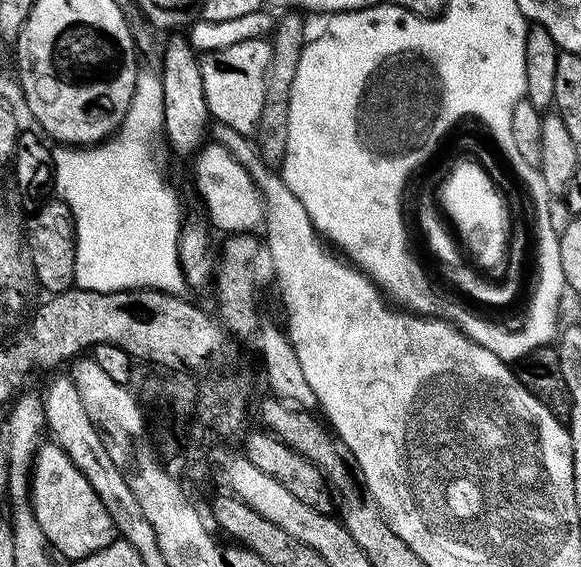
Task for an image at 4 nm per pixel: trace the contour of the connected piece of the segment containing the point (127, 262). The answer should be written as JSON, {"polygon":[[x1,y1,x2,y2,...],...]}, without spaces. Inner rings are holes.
{"polygon":[[137,72,134,95,128,113,118,132,95,147,56,147,52,149,52,175,55,196,72,212,72,228,76,230,74,259,75,288,94,292,156,289,163,293,179,294,185,288,180,271,180,213,172,209,176,197,152,158,155,133,164,128,164,96,159,72]]}

